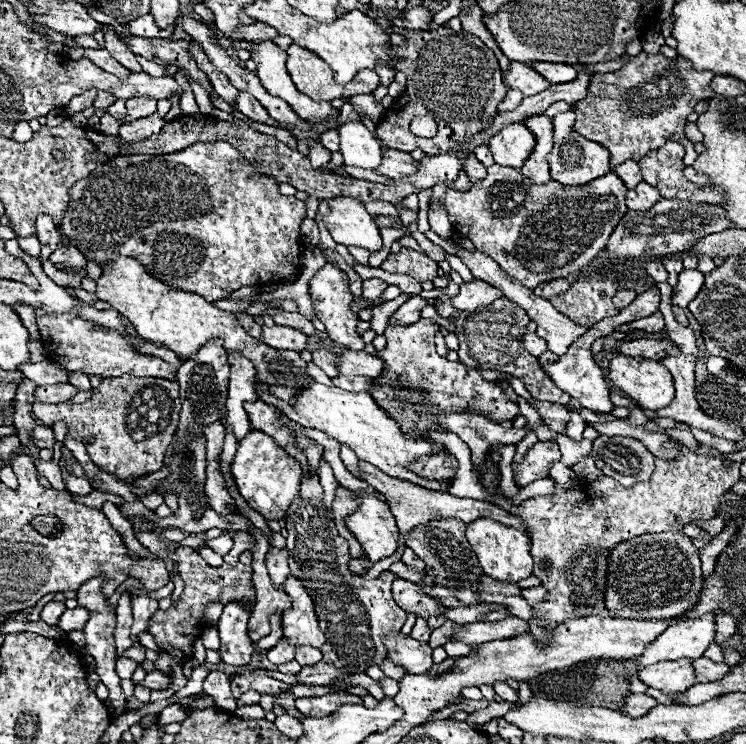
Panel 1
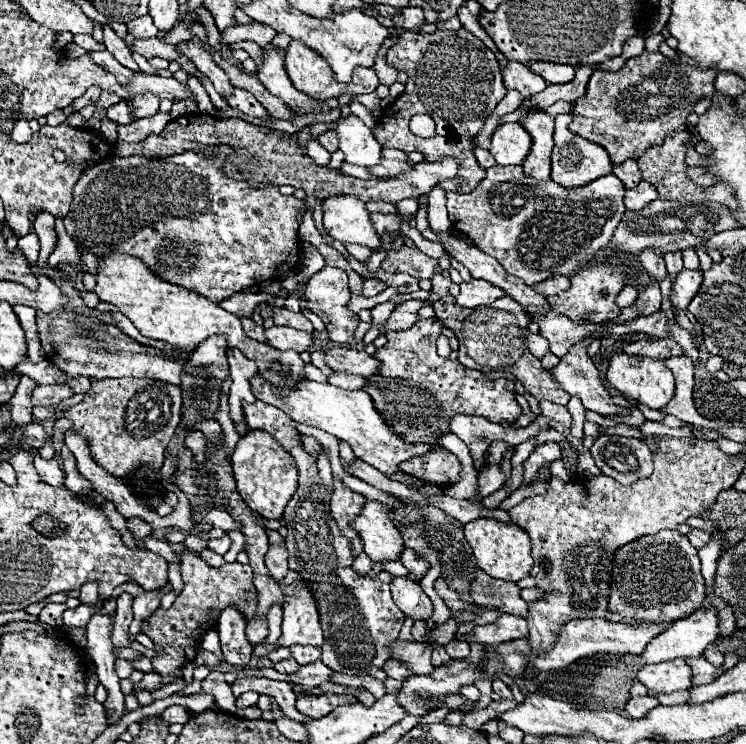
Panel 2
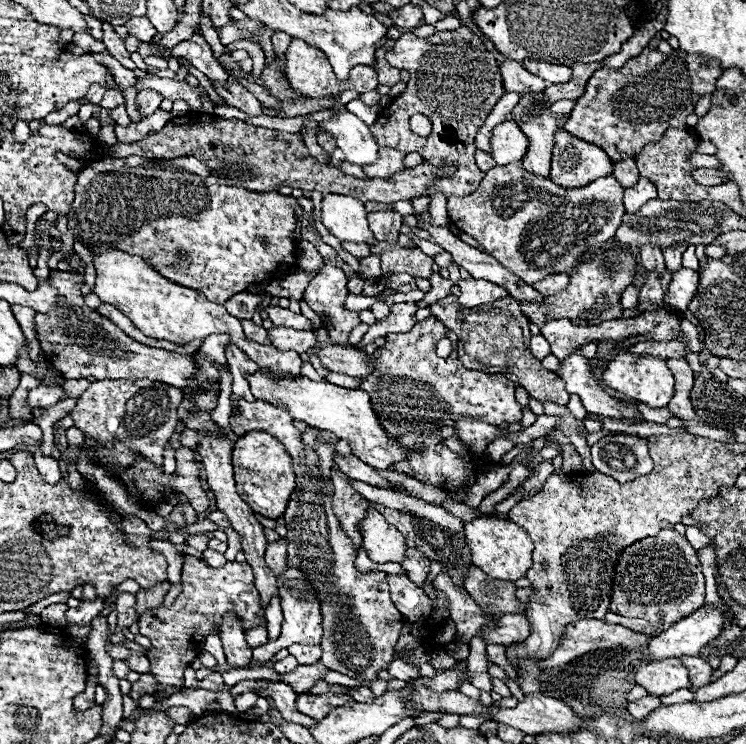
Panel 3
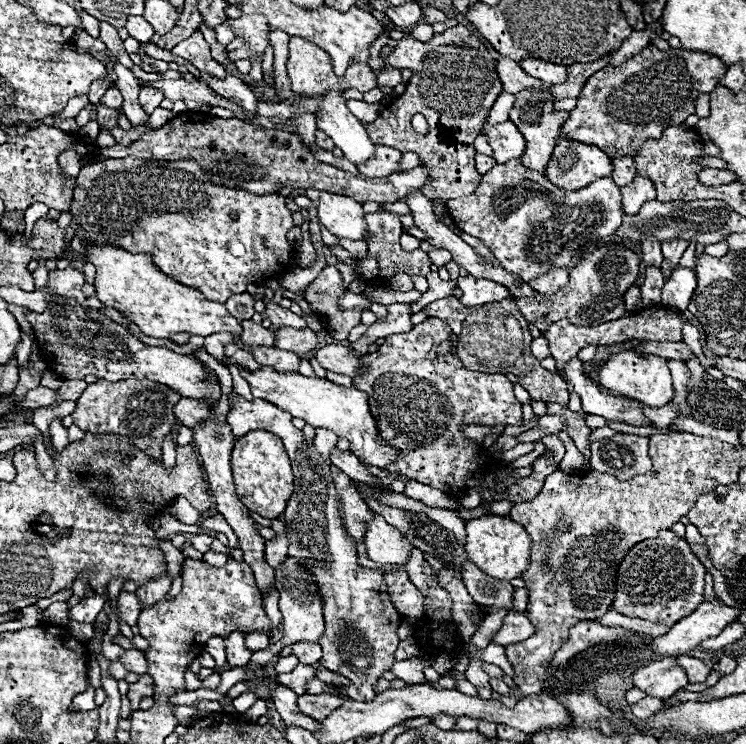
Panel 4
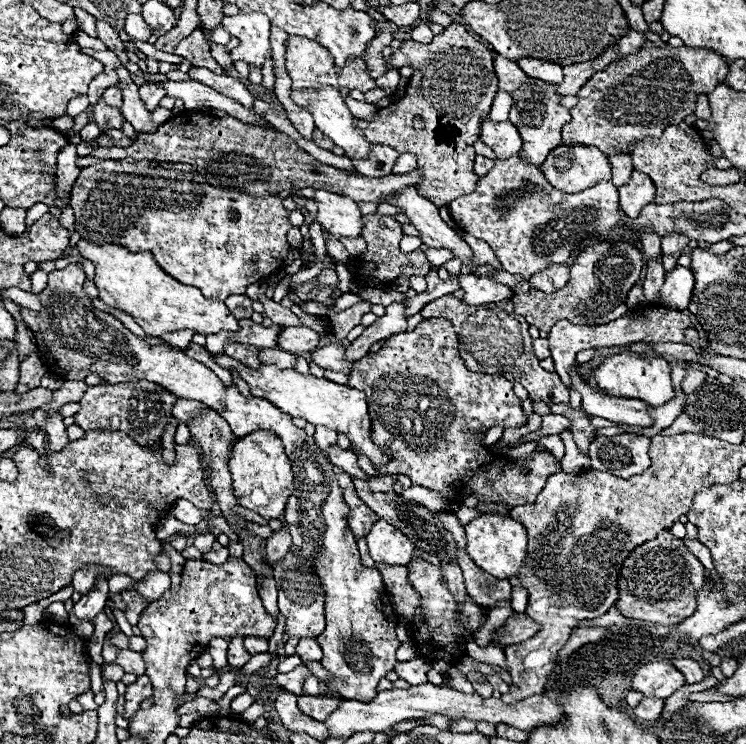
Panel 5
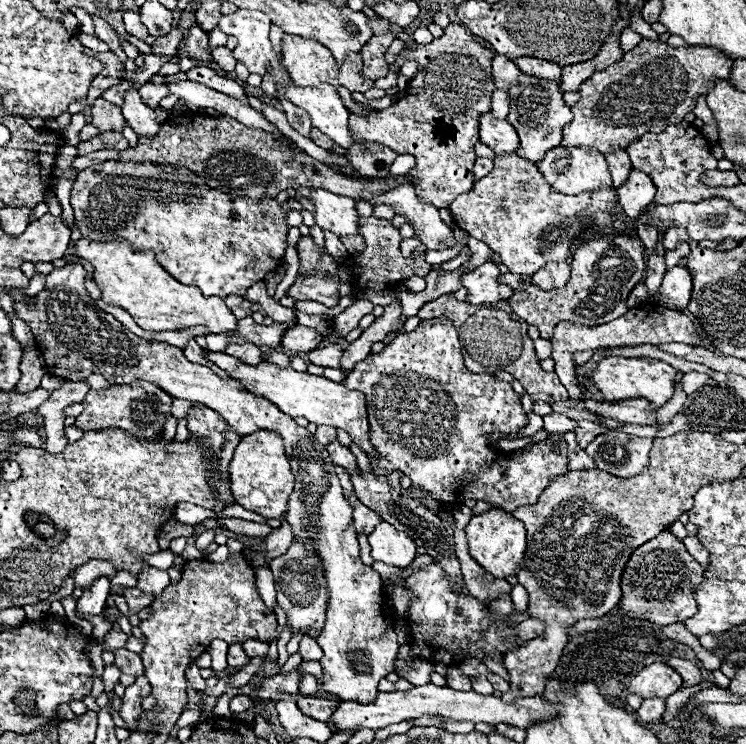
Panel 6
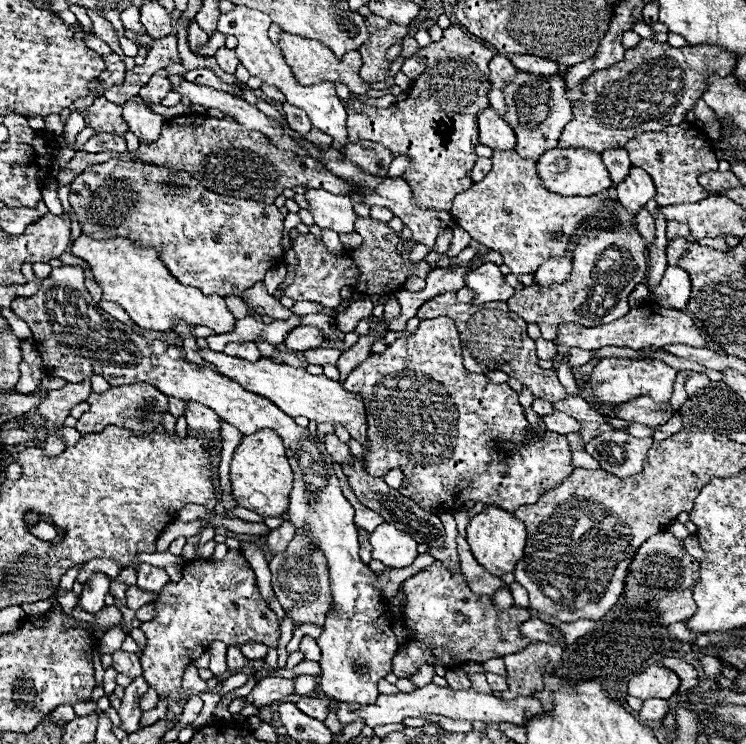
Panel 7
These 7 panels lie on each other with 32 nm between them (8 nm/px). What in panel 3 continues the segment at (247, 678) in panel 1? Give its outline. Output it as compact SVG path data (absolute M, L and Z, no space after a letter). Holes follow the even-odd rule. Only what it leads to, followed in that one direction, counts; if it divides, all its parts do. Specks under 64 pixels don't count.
M242 680L242 682L238 682L238 684L234 684L230 688L230 694L236 698L236 696L240 696L244 692L250 692L250 690L262 690L262 692L266 692L278 704L278 712L282 714L282 718L286 722L300 724L304 728L312 728L312 724L316 724L314 720L310 720L308 716L304 716L304 714L300 714L296 710L296 698L298 698L298 694L288 684L268 682L268 680Z

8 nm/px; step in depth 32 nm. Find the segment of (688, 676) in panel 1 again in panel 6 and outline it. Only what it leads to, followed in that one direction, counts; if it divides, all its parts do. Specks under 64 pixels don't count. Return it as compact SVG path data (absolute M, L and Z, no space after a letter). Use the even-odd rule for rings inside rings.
M654 662L640 670L638 676L630 680L628 692L638 694L640 698L668 698L676 690L680 690L682 678L676 670L662 662Z

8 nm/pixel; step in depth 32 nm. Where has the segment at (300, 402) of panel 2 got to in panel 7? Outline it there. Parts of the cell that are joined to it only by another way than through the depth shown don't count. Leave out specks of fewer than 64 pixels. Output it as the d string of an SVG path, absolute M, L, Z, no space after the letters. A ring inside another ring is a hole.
M198 348L198 354L214 364L220 374L224 374L230 380L236 380L242 388L246 388L252 394L264 396L272 400L282 412L288 416L306 416L314 422L326 422L326 424L342 424L352 438L356 438L362 446L366 446L366 414L364 414L364 402L362 396L346 392L338 382L330 380L328 376L312 376L306 370L292 368L288 364L276 364L272 358L260 358L258 362L238 360L234 356L228 356L224 352L214 352L210 348Z

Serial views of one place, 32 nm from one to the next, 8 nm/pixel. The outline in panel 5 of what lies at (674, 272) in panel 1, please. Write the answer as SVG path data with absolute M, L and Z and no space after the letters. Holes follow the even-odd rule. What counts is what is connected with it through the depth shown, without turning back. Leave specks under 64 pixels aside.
M674 232L672 236L666 236L662 240L662 252L664 254L678 254L682 246L686 246L690 240L686 236L680 236L680 232Z

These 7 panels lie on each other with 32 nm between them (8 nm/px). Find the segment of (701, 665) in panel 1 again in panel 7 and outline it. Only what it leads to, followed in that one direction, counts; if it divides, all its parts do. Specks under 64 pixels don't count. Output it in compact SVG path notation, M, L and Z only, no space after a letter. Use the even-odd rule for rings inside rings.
M662 658L658 660L660 666L668 666L672 672L676 672L680 676L680 688L677 693L682 694L687 690L692 690L696 684L698 684L698 672L684 660L678 660L678 658Z

